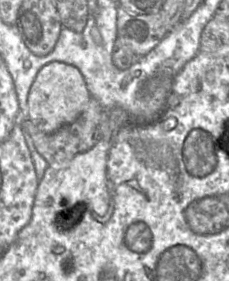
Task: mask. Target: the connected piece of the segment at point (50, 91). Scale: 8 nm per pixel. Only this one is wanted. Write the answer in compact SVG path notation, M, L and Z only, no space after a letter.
M54 61L37 73L28 93L29 119L44 133L53 133L74 122L90 99L81 72L73 65Z

